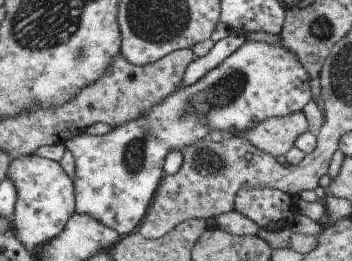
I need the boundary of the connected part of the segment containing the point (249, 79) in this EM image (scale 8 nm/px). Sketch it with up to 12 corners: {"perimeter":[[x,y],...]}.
{"perimeter":[[246,39],[107,134],[73,134],[74,212],[118,235],[164,157],[302,111],[309,77]]}

